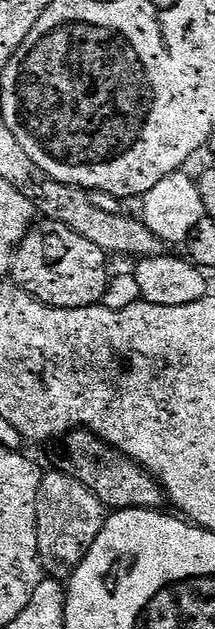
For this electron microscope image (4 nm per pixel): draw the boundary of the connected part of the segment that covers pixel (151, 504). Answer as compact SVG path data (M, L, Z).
M77 428L75 432L65 434L59 445L58 454L66 454L66 450L72 452L68 460L70 478L78 478L78 482L82 482L86 490L93 492L104 503L105 509L151 508L156 510L163 505L160 503L165 503L164 489L141 464L135 464L131 458L122 455L105 440L99 440L93 432L88 432L85 428Z

